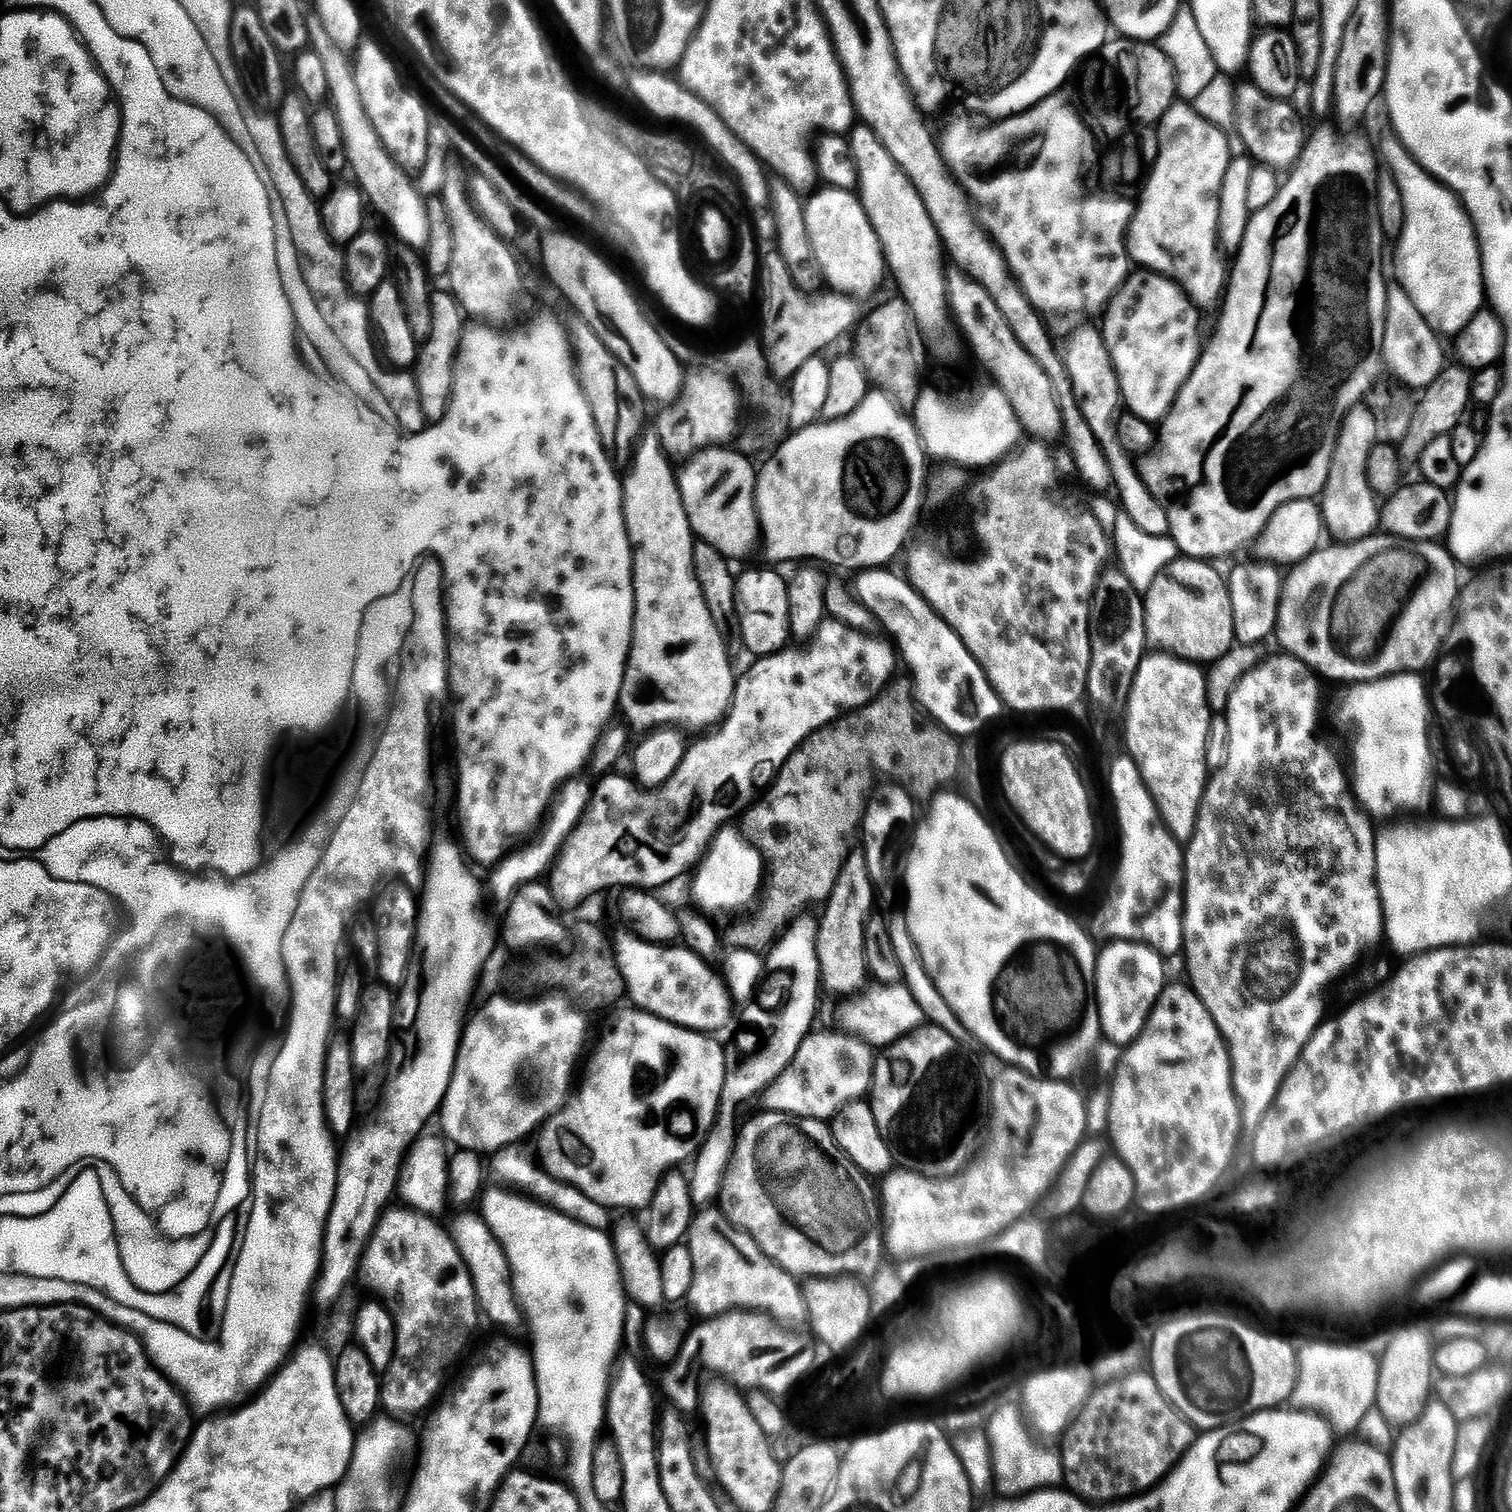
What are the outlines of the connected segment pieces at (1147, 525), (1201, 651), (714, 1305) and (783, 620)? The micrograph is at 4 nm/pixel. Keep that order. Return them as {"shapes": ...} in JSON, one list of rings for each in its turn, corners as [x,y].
{"shapes":[[[[1099,327],[1074,329],[1065,338],[1064,344],[1062,340],[1062,355],[1072,379],[1072,389],[1076,392],[1076,401],[1082,410],[1082,418],[1090,422],[1090,430],[1094,430],[1094,438],[1098,438],[1108,459],[1115,491],[1120,491],[1119,507],[1130,516],[1139,530],[1150,535],[1168,536],[1170,518],[1167,508],[1154,498],[1154,494],[1150,494],[1146,482],[1142,482],[1139,467],[1134,463],[1133,457],[1126,450],[1122,450],[1122,442],[1118,442],[1116,421],[1122,408],[1120,379],[1110,358],[1103,331]]],[[[1182,556],[1171,563],[1169,572],[1155,577],[1153,587],[1158,590],[1158,596],[1150,594],[1145,597],[1146,629],[1149,639],[1152,640],[1156,638],[1157,630],[1162,629],[1163,653],[1182,660],[1191,660],[1192,663],[1211,664],[1235,647],[1233,599],[1230,598],[1225,575],[1221,575],[1214,567],[1216,566],[1209,561]]],[[[704,1206],[695,1213],[686,1243],[690,1258],[694,1258],[694,1286],[690,1286],[687,1303],[700,1318],[747,1310],[763,1312],[785,1326],[800,1326],[796,1324],[808,1320],[801,1281],[775,1264],[750,1234],[726,1219],[719,1207]]],[[[752,568],[749,572],[739,573],[736,576],[736,620],[740,623],[744,648],[752,651],[753,657],[770,656],[788,648],[792,635],[788,580],[780,577],[772,568]]]]}

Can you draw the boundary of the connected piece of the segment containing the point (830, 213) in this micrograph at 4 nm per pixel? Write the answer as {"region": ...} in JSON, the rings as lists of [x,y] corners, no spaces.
{"region":[[[824,186],[807,197],[804,212],[806,230],[823,279],[829,285],[832,283],[837,293],[846,296],[861,298],[874,295],[884,276],[886,280],[884,247],[880,245],[876,228],[860,203],[859,195],[852,190]]]}

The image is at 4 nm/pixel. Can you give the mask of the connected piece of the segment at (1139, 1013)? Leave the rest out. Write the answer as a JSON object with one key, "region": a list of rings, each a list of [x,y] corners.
{"region":[[[1117,940],[1115,942],[1105,943],[1105,948],[1099,949],[1096,957],[1096,1005],[1098,1006],[1098,1014],[1100,1015],[1100,1031],[1103,1039],[1108,1040],[1112,1044],[1120,1044],[1119,1046],[1127,1046],[1133,1044],[1136,1039],[1142,1034],[1142,1030],[1148,1024],[1150,1014],[1154,1010],[1154,1006],[1158,1002],[1158,998],[1166,987],[1166,979],[1164,980],[1164,964],[1166,964],[1165,957],[1161,956],[1159,952],[1155,952],[1154,949],[1149,948],[1147,944],[1134,944],[1131,940]]]}

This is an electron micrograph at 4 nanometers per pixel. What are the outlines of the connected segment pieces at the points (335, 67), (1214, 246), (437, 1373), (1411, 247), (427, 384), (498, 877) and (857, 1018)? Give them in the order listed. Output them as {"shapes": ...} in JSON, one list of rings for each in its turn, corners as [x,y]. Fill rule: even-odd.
{"shapes":[[[[309,15],[307,21],[311,51],[322,60],[323,69],[326,70],[327,99],[332,102],[331,111],[336,113],[338,126],[342,130],[343,154],[347,167],[349,169],[352,167],[351,179],[364,193],[365,201],[371,207],[373,204],[389,226],[396,231],[396,236],[402,240],[400,242],[403,245],[417,250],[427,248],[430,222],[425,197],[423,195],[420,197],[419,190],[412,185],[413,179],[409,173],[397,166],[394,158],[390,158],[386,146],[382,146],[382,138],[378,138],[378,130],[374,130],[370,114],[366,114],[366,106],[362,106],[362,94],[358,90],[356,70],[349,57],[347,60],[344,57],[347,55],[330,38],[326,28],[322,26],[320,16]]],[[[1188,102],[1172,105],[1168,115],[1159,121],[1160,153],[1152,168],[1152,177],[1135,205],[1132,224],[1128,227],[1128,255],[1133,265],[1141,269],[1158,272],[1179,280],[1193,303],[1207,310],[1211,304],[1219,303],[1226,288],[1226,266],[1220,262],[1222,249],[1218,234],[1218,202],[1222,190],[1222,178],[1226,178],[1226,166],[1234,158],[1234,151],[1228,145],[1229,133],[1218,125],[1207,121]]],[[[407,1206],[396,1207],[389,1207],[376,1223],[358,1265],[358,1280],[376,1295],[373,1297],[388,1309],[396,1324],[396,1353],[394,1362],[382,1376],[380,1403],[389,1408],[387,1411],[393,1417],[405,1418],[415,1412],[427,1413],[437,1403],[440,1387],[456,1359],[463,1354],[464,1347],[471,1342],[482,1313],[476,1303],[472,1275],[462,1254],[458,1254],[458,1246],[452,1241],[449,1229],[436,1224],[440,1222],[434,1222],[433,1217],[423,1212]]],[[[1393,129],[1386,130],[1380,144],[1378,142],[1378,152],[1387,171],[1395,176],[1405,208],[1405,218],[1400,228],[1402,229],[1400,252],[1403,255],[1400,260],[1401,289],[1405,297],[1413,300],[1414,306],[1422,312],[1427,324],[1435,332],[1442,336],[1459,335],[1486,304],[1484,264],[1480,260],[1480,242],[1476,228],[1472,225],[1472,219],[1456,193],[1435,177],[1428,175],[1421,164],[1410,155],[1408,148]]],[[[433,291],[431,293],[431,304],[433,314],[433,328],[430,336],[418,352],[418,359],[414,365],[414,379],[416,389],[420,395],[420,405],[425,421],[437,422],[444,416],[446,407],[446,393],[451,389],[453,380],[453,369],[456,363],[457,352],[460,349],[460,340],[466,331],[466,313],[456,301],[451,291]]],[[[580,782],[569,783],[559,793],[550,810],[550,815],[543,825],[542,831],[535,837],[537,840],[529,848],[524,848],[521,852],[516,850],[505,856],[499,864],[491,869],[492,892],[501,902],[511,900],[512,895],[524,884],[539,881],[543,877],[540,875],[543,872],[545,875],[551,869],[556,857],[560,855],[560,847],[564,845],[569,834],[576,829],[576,825],[580,823],[580,819],[584,816],[584,811],[588,808],[588,801],[592,799],[592,788],[589,785],[576,783]]],[[[873,983],[871,987],[865,987],[843,1001],[845,1004],[836,1012],[839,1031],[864,1041],[873,1049],[883,1050],[925,1023],[922,1006],[914,1002],[914,994],[910,994],[903,983]]]]}

